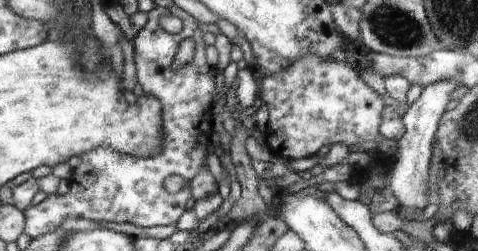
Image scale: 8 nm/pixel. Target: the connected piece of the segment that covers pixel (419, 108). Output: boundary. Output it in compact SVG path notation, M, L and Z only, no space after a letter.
M442 79L425 86L420 97L412 103L401 119L405 126L405 133L396 141L398 150L396 158L390 161L389 187L397 198L400 211L416 210L426 211L430 207L430 186L428 185L428 168L432 156L432 144L438 128L441 116L446 110L446 104L450 102L452 94L460 83L454 79Z

